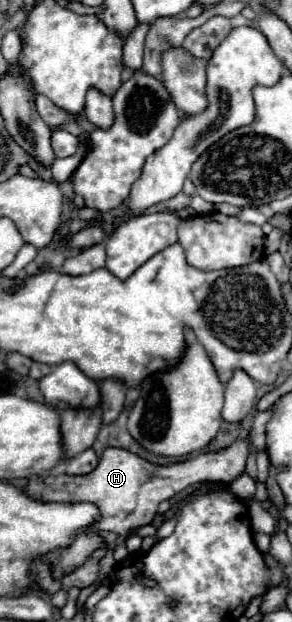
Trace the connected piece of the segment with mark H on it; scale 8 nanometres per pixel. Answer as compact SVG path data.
M235 442L219 454L199 454L193 460L177 462L173 466L153 466L147 460L131 454L123 448L105 448L99 458L99 464L93 472L83 476L35 476L27 484L27 494L35 500L43 502L93 502L99 506L103 520L95 524L99 532L113 532L119 538L127 538L133 530L151 524L157 506L163 500L171 500L175 494L185 490L187 486L199 482L231 482L245 472L245 460L249 456L247 442Z

